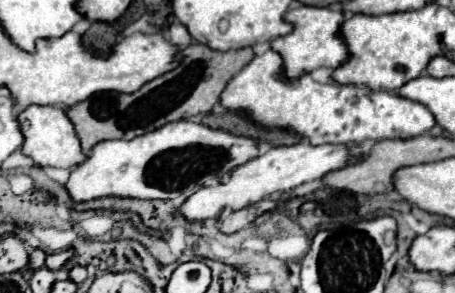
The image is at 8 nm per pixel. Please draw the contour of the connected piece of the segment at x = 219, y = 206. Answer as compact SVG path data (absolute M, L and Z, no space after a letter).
M298 142L292 146L276 146L270 152L238 166L230 178L222 180L214 188L200 188L196 194L192 194L184 204L182 204L182 214L186 220L206 220L206 218L216 218L220 216L226 208L240 210L252 202L258 202L260 198L272 196L272 194L282 194L288 192L296 186L322 180L322 176L346 168L346 164L358 164L366 156L364 152L352 152L344 144L322 144L322 146L312 146L310 142Z

